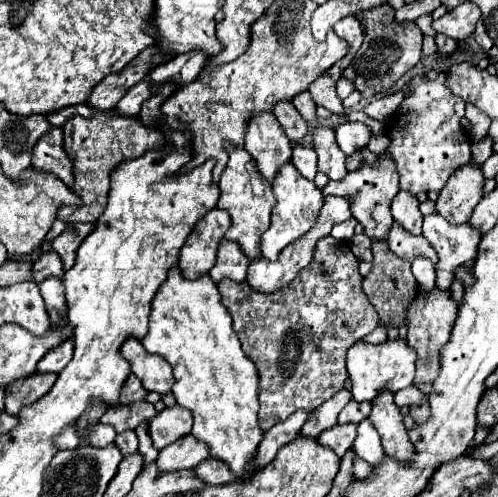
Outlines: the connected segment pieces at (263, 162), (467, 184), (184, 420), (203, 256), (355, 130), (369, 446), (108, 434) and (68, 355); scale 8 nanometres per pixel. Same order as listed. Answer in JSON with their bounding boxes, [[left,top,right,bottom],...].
[[244,115,292,183],[436,163,482,225],[148,405,192,449],[178,209,230,279],[336,121,372,155],[354,417,384,465],[90,423,116,447],[36,339,74,373]]

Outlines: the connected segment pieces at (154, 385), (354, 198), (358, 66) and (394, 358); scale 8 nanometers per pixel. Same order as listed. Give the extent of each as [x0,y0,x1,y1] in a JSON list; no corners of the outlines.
[[122,339,174,395],[322,153,398,241],[342,3,422,97],[346,341,416,401]]

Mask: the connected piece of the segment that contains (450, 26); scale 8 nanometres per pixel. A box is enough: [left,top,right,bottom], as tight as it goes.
[432,3,480,41]

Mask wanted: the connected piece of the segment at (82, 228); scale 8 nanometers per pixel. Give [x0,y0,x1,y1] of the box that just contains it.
[52,223,94,271]

